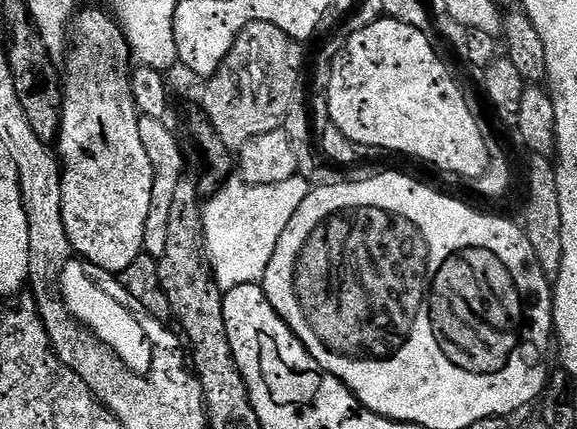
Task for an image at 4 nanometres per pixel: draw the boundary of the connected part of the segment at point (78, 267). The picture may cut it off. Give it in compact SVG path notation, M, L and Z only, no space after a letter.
M73 258L66 262L61 271L61 292L68 310L78 321L88 326L101 341L116 350L121 360L134 373L146 375L152 363L152 344L147 334L143 333L136 314L129 311L118 299L98 286L89 276L85 261Z

